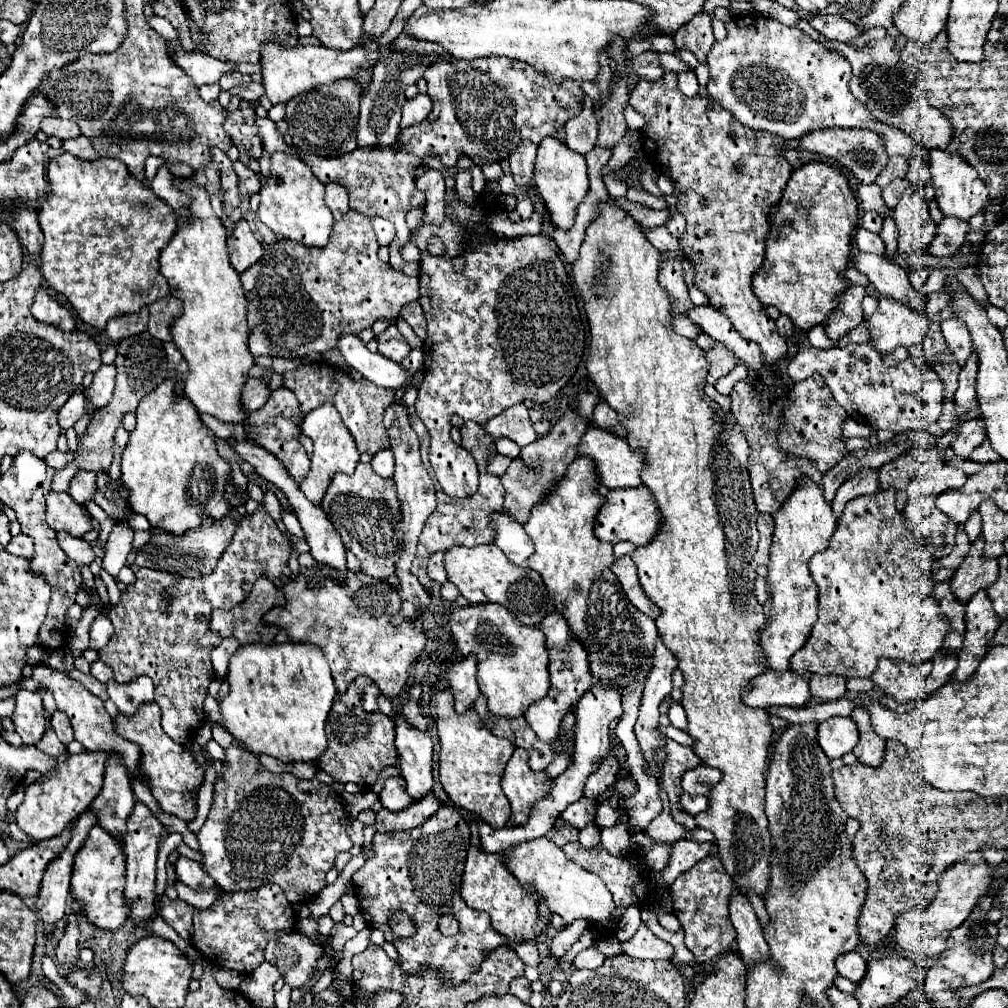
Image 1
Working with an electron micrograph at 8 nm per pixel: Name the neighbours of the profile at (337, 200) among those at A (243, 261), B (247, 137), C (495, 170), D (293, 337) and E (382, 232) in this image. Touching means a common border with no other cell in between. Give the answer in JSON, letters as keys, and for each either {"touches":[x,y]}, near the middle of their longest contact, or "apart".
{"A":"apart","B":"apart","C":"apart","D":{"touches":[342,215]},"E":"apart"}

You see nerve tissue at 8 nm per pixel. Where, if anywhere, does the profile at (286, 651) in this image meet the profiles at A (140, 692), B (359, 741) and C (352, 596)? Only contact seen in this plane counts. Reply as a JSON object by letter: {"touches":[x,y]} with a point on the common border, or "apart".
{"A":"apart","B":{"touches":[325,733]},"C":{"touches":[324,657]}}

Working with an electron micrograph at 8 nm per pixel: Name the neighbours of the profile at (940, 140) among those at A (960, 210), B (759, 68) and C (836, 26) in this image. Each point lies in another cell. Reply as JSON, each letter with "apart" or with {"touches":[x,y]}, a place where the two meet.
{"A":{"touches":[939,148]},"B":{"touches":[870,110]},"C":{"touches":[841,41]}}

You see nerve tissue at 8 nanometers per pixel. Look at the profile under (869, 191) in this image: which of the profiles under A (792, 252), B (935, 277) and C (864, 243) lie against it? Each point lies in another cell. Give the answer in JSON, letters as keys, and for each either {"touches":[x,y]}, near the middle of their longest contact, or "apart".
{"A":{"touches":[857,200]},"B":"apart","C":"apart"}

